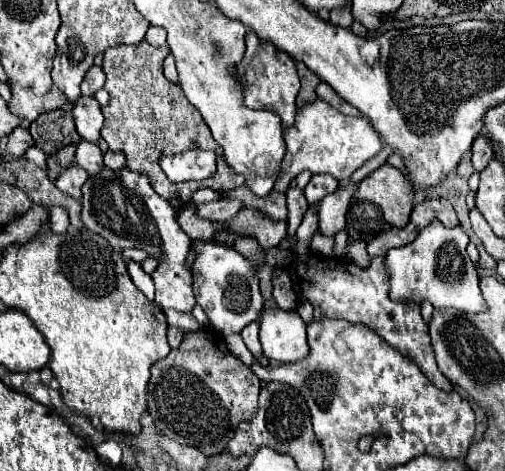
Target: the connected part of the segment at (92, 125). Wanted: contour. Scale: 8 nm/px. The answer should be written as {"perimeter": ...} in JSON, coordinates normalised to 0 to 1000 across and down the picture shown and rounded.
{"perimeter":[[[156,204],[156,217],[149,217],[141,238],[149,246],[149,268],[152,268],[152,280],[160,285],[160,293],[172,301],[192,301],[200,289],[196,280],[204,272],[204,242],[200,242],[200,225],[196,225],[192,208]]]}

